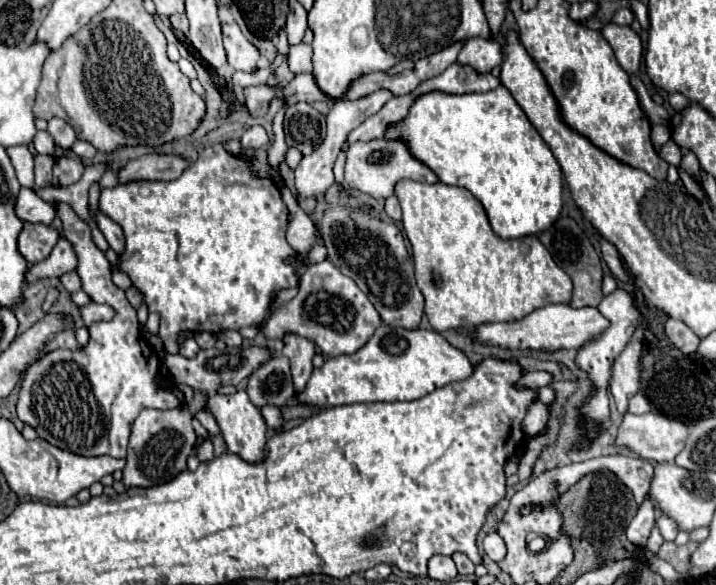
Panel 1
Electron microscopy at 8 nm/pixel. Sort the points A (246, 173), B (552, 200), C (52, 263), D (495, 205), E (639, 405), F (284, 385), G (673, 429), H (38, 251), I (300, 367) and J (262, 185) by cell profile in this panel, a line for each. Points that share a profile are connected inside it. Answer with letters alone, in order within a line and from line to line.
A J
B D
C
E
F
G
H
I

